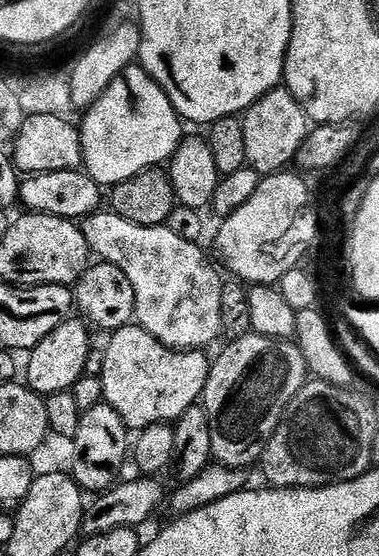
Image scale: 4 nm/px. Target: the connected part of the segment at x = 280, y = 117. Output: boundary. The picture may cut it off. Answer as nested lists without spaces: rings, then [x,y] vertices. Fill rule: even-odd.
[[[285,88],[270,90],[242,115],[246,165],[260,176],[286,171],[296,161],[309,131],[309,119],[299,101]]]

